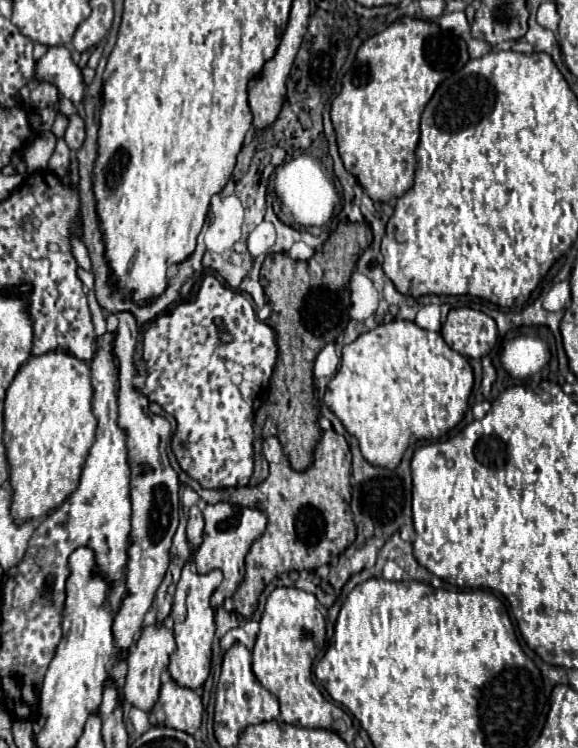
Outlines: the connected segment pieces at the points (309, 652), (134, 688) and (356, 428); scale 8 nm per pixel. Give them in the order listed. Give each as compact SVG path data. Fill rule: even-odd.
M277 587L269 597L267 605L259 621L259 635L253 647L253 673L259 683L277 697L281 705L281 719L289 725L297 727L321 727L331 729L333 715L325 711L325 707L333 707L329 701L323 699L321 691L313 685L312 667L315 658L321 651L321 641L325 641L325 617L319 611L319 601L315 595L295 589L295 587Z
M149 625L143 627L139 639L133 643L133 649L127 657L127 677L125 677L125 687L123 687L123 699L129 701L133 707L149 713L153 705L157 703L159 689L161 689L161 675L167 671L169 657L175 651L175 639L173 631L165 629L161 625Z
M413 321L381 323L375 329L359 335L353 343L343 347L341 367L329 381L323 401L343 427L359 441L361 455L377 467L395 469L401 463L411 437L415 439L439 439L453 429L465 415L469 395L473 389L473 369L461 353L453 351L441 337L417 327Z

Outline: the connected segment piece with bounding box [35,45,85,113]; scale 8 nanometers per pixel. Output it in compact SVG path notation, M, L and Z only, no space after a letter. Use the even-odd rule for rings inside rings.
M65 45L49 47L49 51L37 61L35 71L37 81L53 83L59 93L75 103L79 113L83 113L83 77L81 69L73 63L71 51Z

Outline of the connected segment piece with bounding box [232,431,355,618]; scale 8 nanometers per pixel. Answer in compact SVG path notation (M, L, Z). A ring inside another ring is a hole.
M324 431L315 449L315 463L301 473L291 469L277 437L267 437L263 441L263 455L269 461L269 477L257 489L263 495L259 505L267 515L267 531L253 543L246 555L245 579L232 597L235 613L245 618L252 616L259 595L274 578L293 570L307 570L304 560L308 551L317 561L331 563L355 541L355 523L349 509L351 451L345 437L335 431ZM279 533L283 533L283 545L279 545ZM277 553L283 553L285 562L281 563Z

